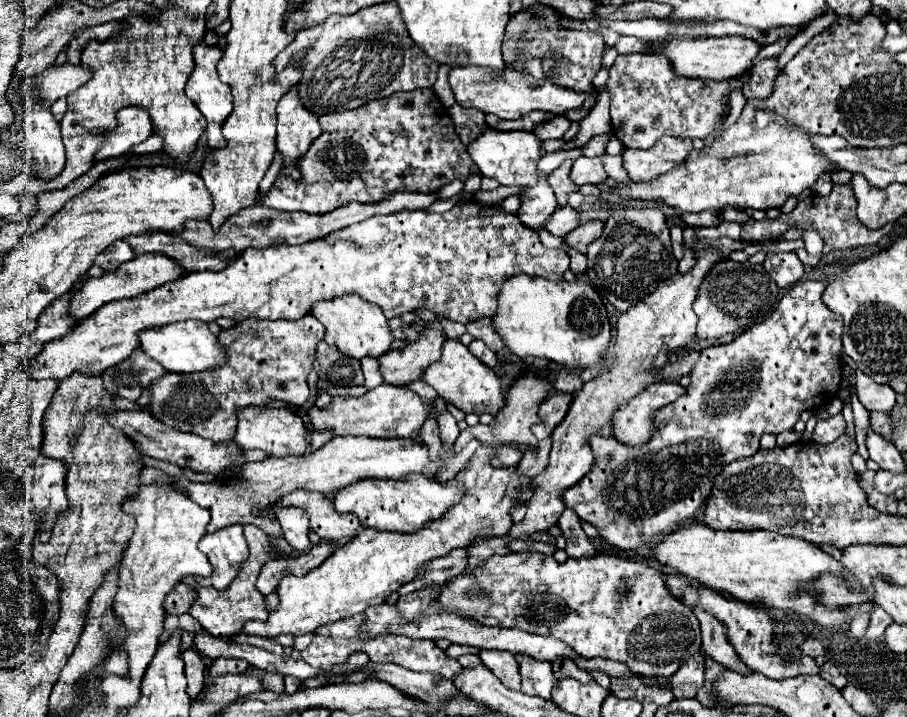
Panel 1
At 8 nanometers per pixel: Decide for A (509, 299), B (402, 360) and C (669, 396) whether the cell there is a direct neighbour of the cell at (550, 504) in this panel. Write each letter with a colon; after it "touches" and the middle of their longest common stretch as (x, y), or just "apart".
A: touches (609, 365)
B: apart
C: touches (626, 403)

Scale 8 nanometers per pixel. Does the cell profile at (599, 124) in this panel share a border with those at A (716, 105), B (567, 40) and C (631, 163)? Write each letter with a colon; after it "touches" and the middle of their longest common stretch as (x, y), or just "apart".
A: touches (608, 109)
B: touches (588, 113)
C: apart

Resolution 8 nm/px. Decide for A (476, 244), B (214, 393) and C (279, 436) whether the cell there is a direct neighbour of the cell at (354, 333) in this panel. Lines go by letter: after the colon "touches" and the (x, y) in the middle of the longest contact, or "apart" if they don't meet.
A: touches (351, 293)
B: touches (320, 322)
C: apart

